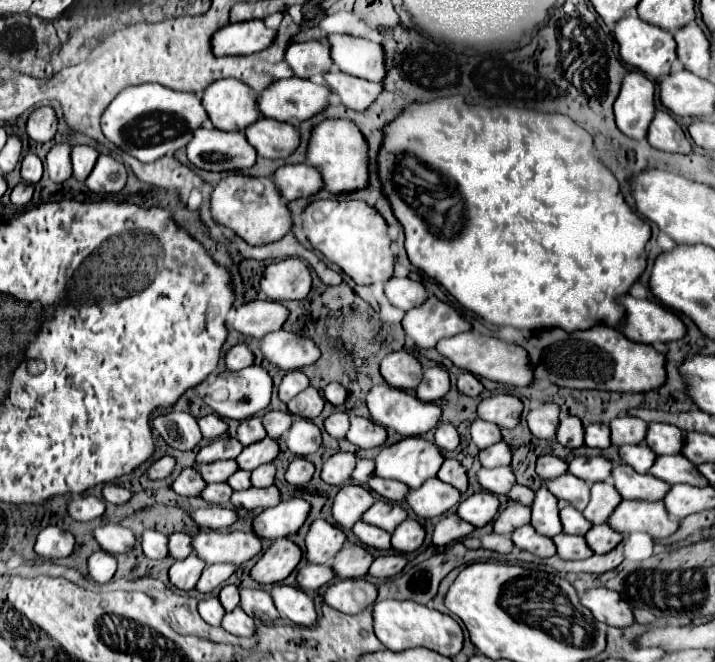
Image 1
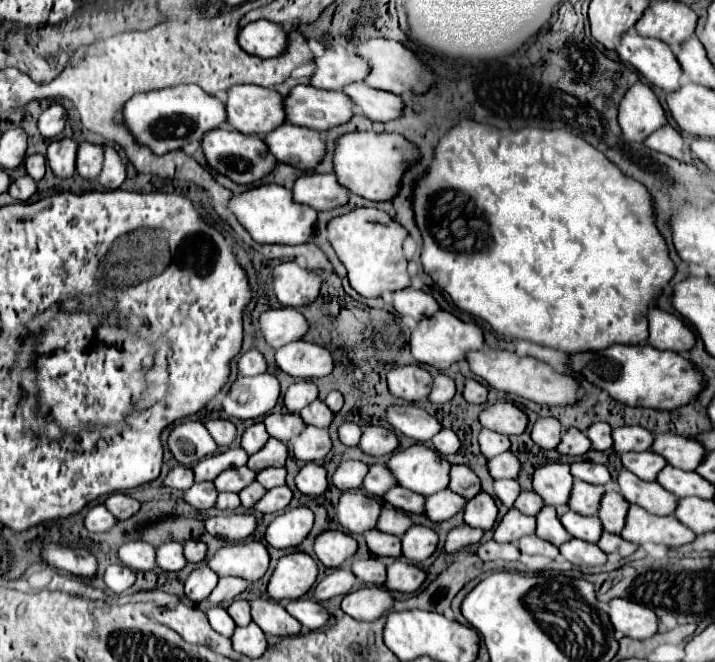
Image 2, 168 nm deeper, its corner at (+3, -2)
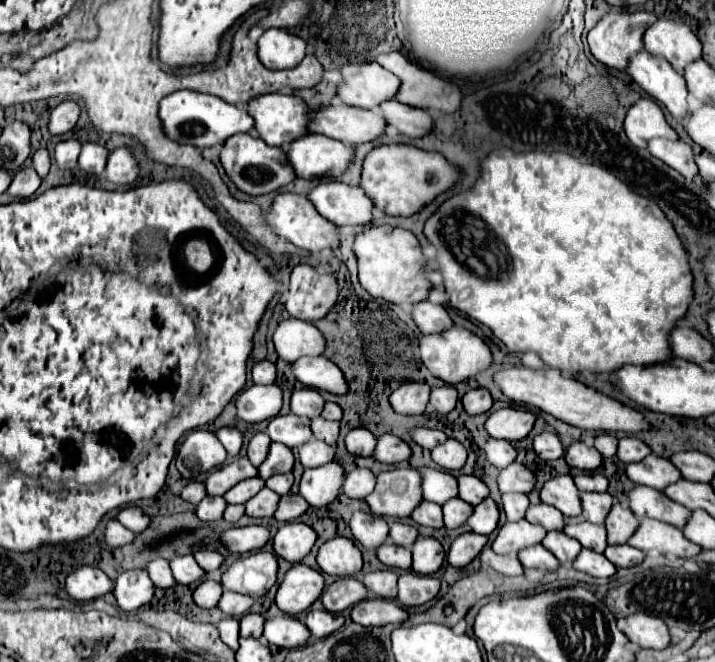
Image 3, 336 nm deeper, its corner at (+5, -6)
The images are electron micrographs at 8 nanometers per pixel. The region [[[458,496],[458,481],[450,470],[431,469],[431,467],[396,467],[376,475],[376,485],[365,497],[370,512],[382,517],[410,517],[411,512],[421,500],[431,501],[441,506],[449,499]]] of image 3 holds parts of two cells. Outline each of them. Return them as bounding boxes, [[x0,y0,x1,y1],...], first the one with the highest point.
[[416,466,458,506],[365,467,423,517]]

